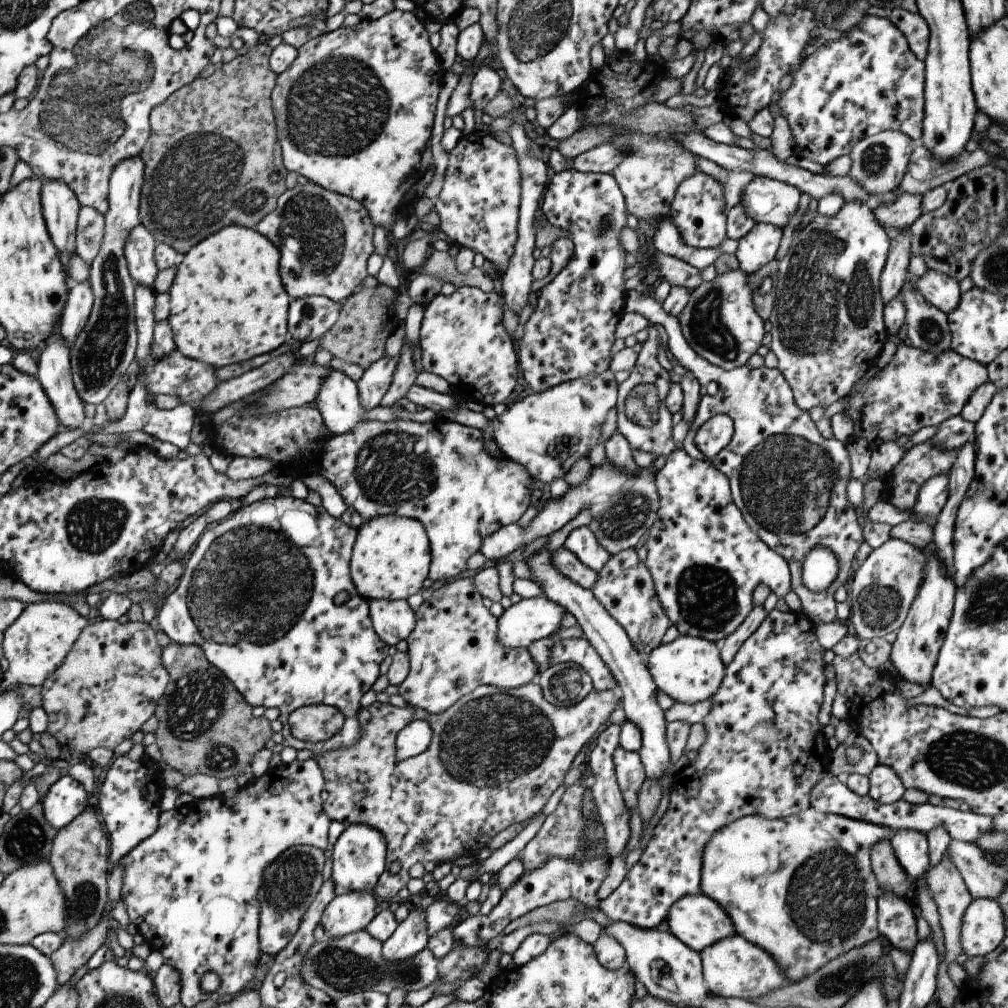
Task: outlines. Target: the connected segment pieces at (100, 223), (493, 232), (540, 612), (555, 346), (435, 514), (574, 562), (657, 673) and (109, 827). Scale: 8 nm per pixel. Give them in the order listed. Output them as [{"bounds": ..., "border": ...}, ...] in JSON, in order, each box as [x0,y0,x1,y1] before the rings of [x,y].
[{"bounds":[76,206,105,266],"border":[[[83,206],[78,213],[76,254],[90,266],[104,240],[105,218],[94,208]]]},{"bounds":[435,131,522,274],"border":[[[472,131],[463,135],[460,142],[449,152],[449,164],[444,174],[443,188],[435,199],[435,210],[440,217],[439,230],[448,236],[450,244],[472,248],[486,260],[496,264],[504,274],[510,264],[514,246],[518,240],[518,221],[522,200],[522,178],[520,166],[513,146],[498,141],[494,134]]]},{"bounds":[497,596,566,648],"border":[[[546,596],[540,598],[522,599],[520,602],[511,605],[502,615],[497,618],[498,621],[498,642],[506,648],[527,648],[535,640],[544,639],[550,636],[556,628],[560,627],[562,618],[566,610],[552,602]]]},{"bounds":[517,169,628,392],"border":[[[576,169],[557,172],[548,181],[542,200],[543,216],[552,226],[568,230],[574,244],[572,260],[566,268],[541,288],[536,311],[524,324],[524,334],[517,347],[522,376],[534,392],[544,392],[558,384],[584,378],[588,374],[602,374],[609,368],[616,326],[623,315],[626,297],[626,250],[620,242],[620,232],[626,227],[628,211],[625,198],[612,173],[586,173]]]},{"bounds":[318,416,535,582],"border":[[[439,416],[425,423],[402,419],[386,422],[364,420],[364,422],[360,422],[352,432],[330,435],[325,441],[324,448],[322,448],[319,457],[318,473],[332,483],[332,486],[334,486],[340,493],[340,496],[342,496],[342,500],[346,502],[347,508],[354,508],[354,510],[362,516],[364,522],[372,520],[375,516],[388,516],[391,514],[418,520],[418,522],[424,526],[424,530],[426,530],[428,540],[430,541],[432,562],[430,562],[428,578],[430,578],[432,582],[452,580],[452,578],[460,576],[460,574],[467,569],[466,562],[468,562],[468,558],[480,550],[482,540],[484,540],[486,536],[494,534],[494,532],[497,532],[497,530],[500,530],[503,526],[517,523],[522,517],[522,514],[534,503],[535,499],[535,494],[530,489],[532,482],[534,483],[535,481],[522,464],[518,464],[518,462],[506,458],[502,452],[500,452],[499,456],[494,456],[490,454],[490,452],[487,452],[483,433],[480,429],[462,425],[458,422],[452,422],[452,420],[446,420],[446,418],[441,419]]]},{"bounds":[552,546,598,590],"border":[[[565,546],[562,548],[558,548],[554,554],[552,554],[552,564],[554,564],[554,568],[562,574],[562,576],[566,576],[573,583],[579,584],[584,588],[584,590],[592,590],[596,581],[598,579],[597,573],[588,568],[588,566],[584,566],[580,560],[578,560],[578,556],[573,552],[570,552]]]},{"bounds":[647,635,725,705],"border":[[[679,635],[669,644],[662,644],[652,650],[647,665],[658,690],[676,702],[691,705],[711,700],[720,690],[725,677],[725,664],[720,658],[719,644],[690,635]]]},{"bounds":[93,755,165,863],"border":[[[122,755],[112,762],[100,793],[93,800],[96,809],[100,810],[104,818],[106,833],[108,832],[108,862],[117,863],[145,838],[156,832],[162,819],[160,798],[165,789],[162,773],[163,770],[157,762],[144,756],[139,760],[130,760],[127,755]]]}]

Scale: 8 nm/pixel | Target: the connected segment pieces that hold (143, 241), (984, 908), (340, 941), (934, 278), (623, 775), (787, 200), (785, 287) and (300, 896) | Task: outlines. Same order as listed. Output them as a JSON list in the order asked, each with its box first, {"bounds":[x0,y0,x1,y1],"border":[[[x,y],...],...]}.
[{"bounds":[124,224,159,288],"border":[[[142,224],[134,227],[126,240],[124,256],[126,256],[128,270],[131,278],[140,286],[152,288],[154,278],[158,276],[159,270],[156,268],[155,261],[156,245],[154,237]]]},{"bounds":[960,899,1006,958],"border":[[[972,899],[962,916],[960,944],[969,958],[988,956],[994,952],[1006,934],[1004,914],[1000,904],[992,899]]]},{"bounds":[300,929,438,1001],"border":[[[366,929],[353,932],[342,938],[322,938],[306,951],[302,960],[300,976],[306,984],[323,990],[333,1001],[349,994],[368,991],[390,994],[394,988],[404,992],[421,990],[434,983],[438,977],[438,958],[434,958],[426,946],[408,960],[388,962],[382,958],[383,943],[374,938]]]},{"bounds":[910,270,962,314],"border":[[[927,270],[920,278],[911,277],[913,279],[910,284],[914,286],[914,290],[918,290],[938,310],[950,314],[958,306],[962,290],[958,282],[954,282],[954,278],[948,278],[946,274],[934,270]]]},{"bounds":[613,746,646,812],"border":[[[618,746],[613,752],[618,786],[622,792],[628,812],[634,812],[638,804],[638,790],[646,780],[645,768],[638,752],[624,750]]]},{"bounds":[739,177,801,228],"border":[[[756,177],[739,202],[746,216],[756,223],[770,223],[784,228],[795,216],[801,192],[795,186],[768,177]]]},{"bounds":[770,200,891,410],"border":[[[850,200],[842,204],[836,216],[818,215],[800,232],[780,261],[774,310],[770,315],[772,343],[770,349],[778,358],[777,369],[790,383],[793,397],[802,410],[814,406],[826,408],[844,398],[859,384],[866,372],[876,366],[884,344],[891,339],[883,319],[880,278],[884,270],[891,234],[878,224],[868,204]]]},{"bounds":[258,846,328,955],"border":[[[292,846],[264,870],[262,886],[258,888],[258,902],[260,902],[258,934],[262,953],[277,955],[294,938],[306,910],[314,902],[320,887],[324,884],[322,870],[327,854],[328,852],[315,846]]]}]

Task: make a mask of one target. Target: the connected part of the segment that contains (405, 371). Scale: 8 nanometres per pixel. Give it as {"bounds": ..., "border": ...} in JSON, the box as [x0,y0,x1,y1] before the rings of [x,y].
{"bounds":[380,338,418,406],"border":[[[404,338],[404,346],[402,346],[399,354],[400,360],[398,360],[398,366],[392,376],[392,384],[390,384],[384,398],[380,400],[380,406],[394,406],[400,398],[406,396],[410,387],[416,382],[418,370],[414,366],[414,352],[410,346],[412,344],[408,344]]]}

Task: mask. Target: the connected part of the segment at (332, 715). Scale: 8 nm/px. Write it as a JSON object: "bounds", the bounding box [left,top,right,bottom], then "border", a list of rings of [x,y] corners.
{"bounds":[289,705,344,743],"border":[[[306,705],[289,716],[291,733],[301,741],[311,743],[328,740],[342,728],[344,716],[332,705]]]}

